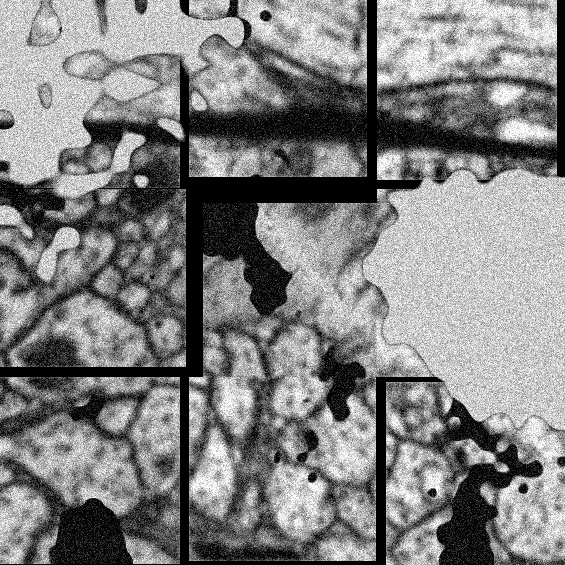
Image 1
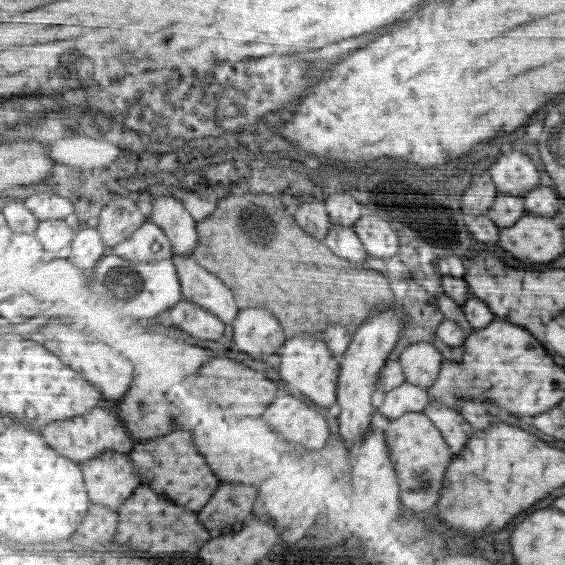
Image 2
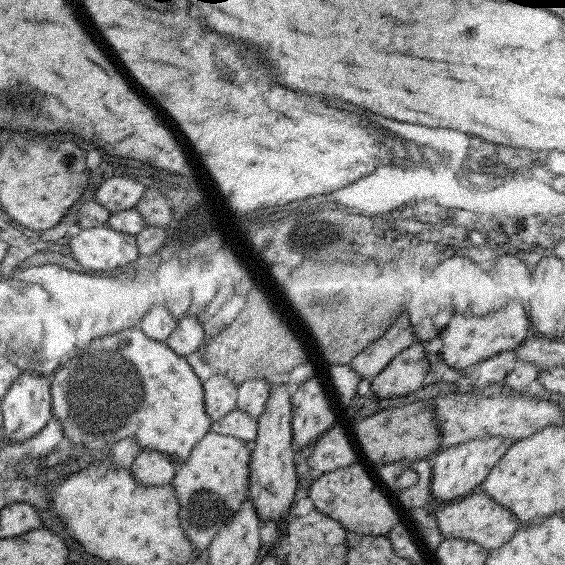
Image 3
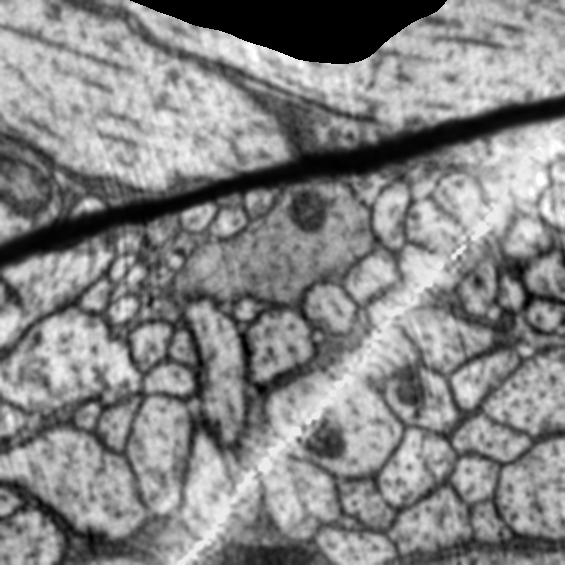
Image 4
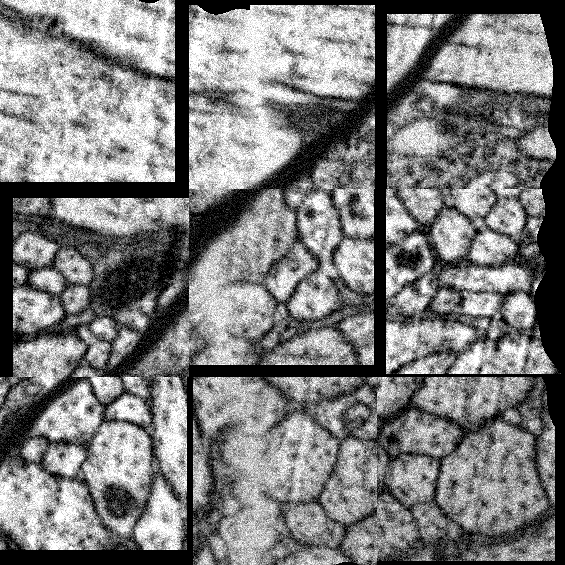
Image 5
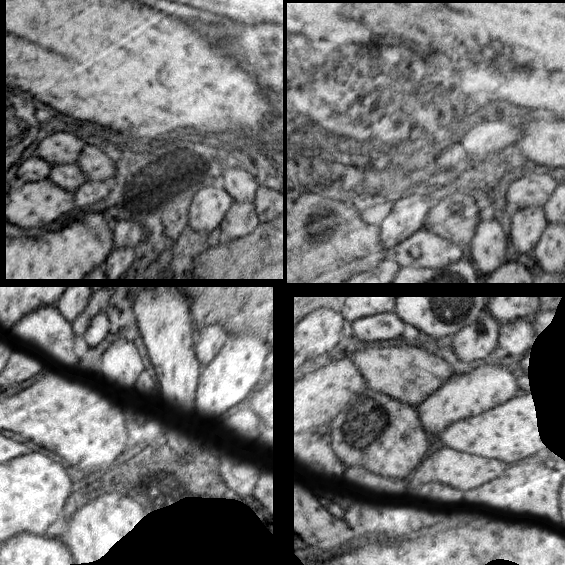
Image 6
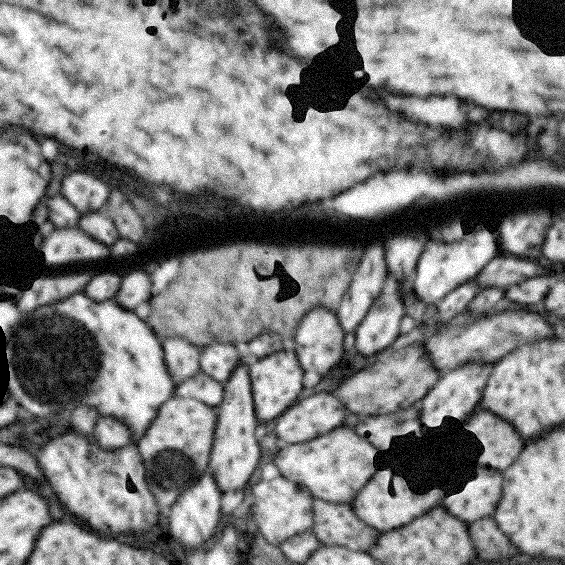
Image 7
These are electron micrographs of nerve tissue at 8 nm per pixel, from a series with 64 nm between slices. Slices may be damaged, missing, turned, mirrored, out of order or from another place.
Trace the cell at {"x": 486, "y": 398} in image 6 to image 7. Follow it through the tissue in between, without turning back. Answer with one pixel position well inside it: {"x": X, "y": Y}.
{"x": 451, "y": 401}

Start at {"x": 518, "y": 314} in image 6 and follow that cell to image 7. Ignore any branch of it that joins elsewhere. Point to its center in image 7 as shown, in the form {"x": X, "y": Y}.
{"x": 562, "y": 243}

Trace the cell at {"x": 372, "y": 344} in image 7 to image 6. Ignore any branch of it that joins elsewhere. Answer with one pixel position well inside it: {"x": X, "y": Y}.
{"x": 377, "y": 329}

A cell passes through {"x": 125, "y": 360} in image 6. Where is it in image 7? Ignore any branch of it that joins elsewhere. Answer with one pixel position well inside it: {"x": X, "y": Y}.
{"x": 181, "y": 358}

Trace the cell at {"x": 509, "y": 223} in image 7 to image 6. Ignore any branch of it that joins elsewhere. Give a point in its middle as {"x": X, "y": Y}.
{"x": 489, "y": 248}

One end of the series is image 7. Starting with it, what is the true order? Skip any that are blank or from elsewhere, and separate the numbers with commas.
7, 3, 5, 1, 4, 2, 6

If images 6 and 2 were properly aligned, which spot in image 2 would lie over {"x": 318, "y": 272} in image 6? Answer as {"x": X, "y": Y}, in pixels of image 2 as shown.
{"x": 254, "y": 276}

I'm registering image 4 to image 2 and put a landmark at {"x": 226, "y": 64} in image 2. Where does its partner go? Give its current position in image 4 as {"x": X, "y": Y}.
{"x": 361, "y": 115}

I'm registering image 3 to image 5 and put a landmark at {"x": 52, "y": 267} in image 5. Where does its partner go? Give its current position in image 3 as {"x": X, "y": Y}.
{"x": 130, "y": 206}

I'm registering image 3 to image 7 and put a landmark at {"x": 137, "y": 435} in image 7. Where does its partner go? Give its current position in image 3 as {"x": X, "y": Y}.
{"x": 173, "y": 475}

